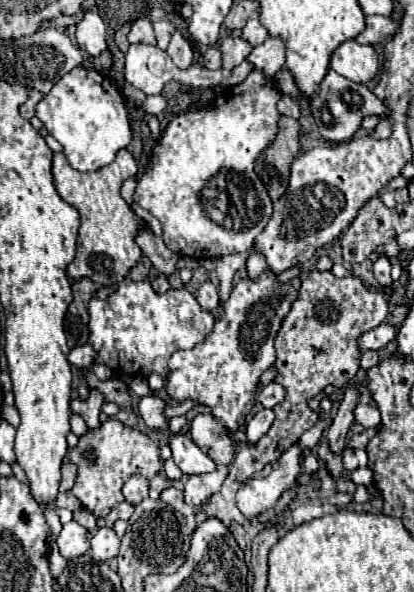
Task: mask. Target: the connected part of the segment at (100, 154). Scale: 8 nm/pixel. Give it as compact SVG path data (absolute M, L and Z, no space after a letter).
M76 67L74 71L66 73L52 87L52 91L36 105L36 117L42 121L42 125L48 129L48 133L64 147L64 155L76 171L96 171L96 169L112 163L114 155L132 141L130 117L128 117L128 111L124 105L124 97L108 79L100 81L100 75L94 69Z

